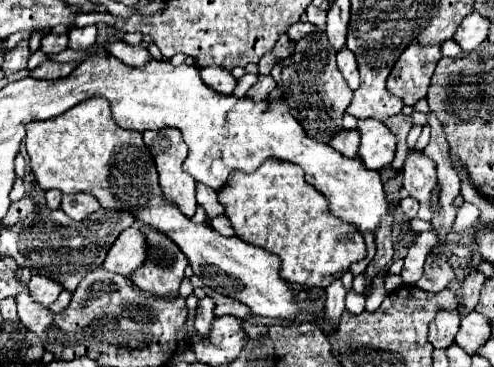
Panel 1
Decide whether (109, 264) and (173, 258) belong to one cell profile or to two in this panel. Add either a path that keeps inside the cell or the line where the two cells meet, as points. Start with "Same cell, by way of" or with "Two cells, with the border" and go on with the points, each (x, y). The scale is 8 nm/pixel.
Two cells, with the border (130, 277), (140, 266), (144, 265), (148, 257), (147, 238), (144, 236), (140, 225)

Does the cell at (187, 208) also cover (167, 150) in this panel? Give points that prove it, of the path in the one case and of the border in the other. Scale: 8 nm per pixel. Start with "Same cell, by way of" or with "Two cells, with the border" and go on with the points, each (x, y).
Same cell, by way of (179, 178)

